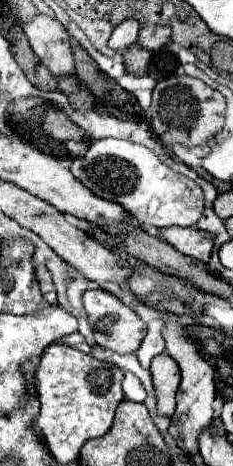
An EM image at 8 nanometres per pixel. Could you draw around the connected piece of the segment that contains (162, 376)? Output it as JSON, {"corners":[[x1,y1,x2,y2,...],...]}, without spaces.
{"corners":[[156,356,152,360,150,374,152,374,154,392,156,392,156,412,160,416,172,416,176,408,174,394,180,382,176,362,170,356]]}

